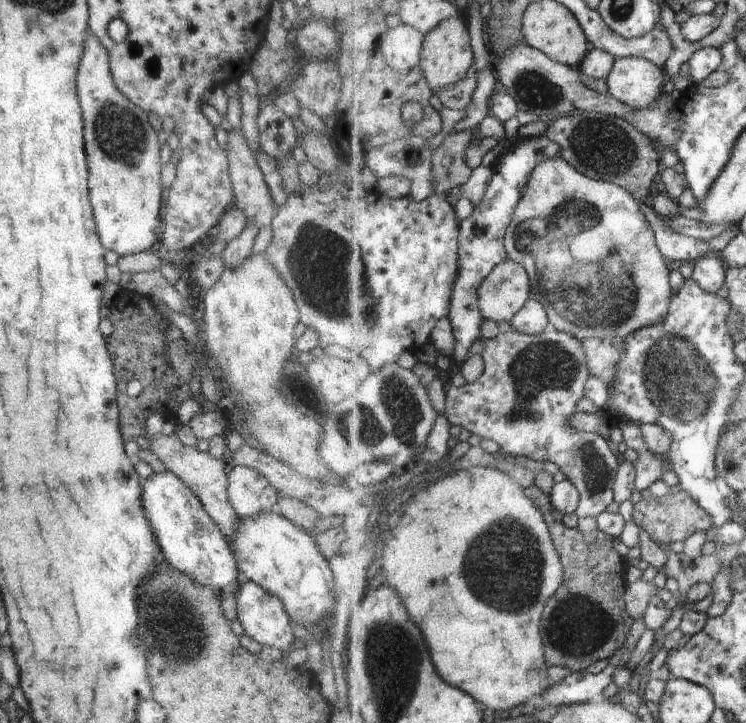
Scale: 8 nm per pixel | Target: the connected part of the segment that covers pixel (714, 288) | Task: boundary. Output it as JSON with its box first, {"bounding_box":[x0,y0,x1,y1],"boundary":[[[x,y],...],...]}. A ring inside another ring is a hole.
{"bounding_box":[692,253,727,298],"boundary":[[[720,253],[706,255],[696,262],[692,278],[697,280],[708,292],[724,298],[727,269]]]}

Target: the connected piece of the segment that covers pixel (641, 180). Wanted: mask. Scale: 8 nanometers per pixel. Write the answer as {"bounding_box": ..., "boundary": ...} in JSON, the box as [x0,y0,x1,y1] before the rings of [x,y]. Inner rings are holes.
{"bounding_box":[547,111,664,200],"boundary":[[[594,111],[574,112],[549,124],[547,134],[562,145],[561,155],[586,176],[627,188],[636,200],[650,196],[658,172],[664,170],[657,142],[628,119]]]}

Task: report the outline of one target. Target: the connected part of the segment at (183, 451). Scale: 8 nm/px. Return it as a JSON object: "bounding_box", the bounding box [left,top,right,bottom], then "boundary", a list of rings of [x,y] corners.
{"bounding_box":[147,435,239,537],"boundary":[[[147,435],[150,452],[154,453],[164,464],[165,468],[173,472],[196,495],[203,504],[203,508],[210,518],[218,525],[225,537],[233,536],[235,526],[239,523],[239,516],[230,504],[227,495],[229,465],[224,460],[216,460],[208,451],[200,451],[197,447],[189,447],[174,435]]]}

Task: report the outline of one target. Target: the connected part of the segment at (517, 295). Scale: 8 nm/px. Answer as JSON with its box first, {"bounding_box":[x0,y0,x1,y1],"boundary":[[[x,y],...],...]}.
{"bounding_box":[480,258,533,324],"boundary":[[[510,258],[491,272],[480,289],[483,315],[497,324],[512,323],[531,298],[533,286],[527,268]]]}

